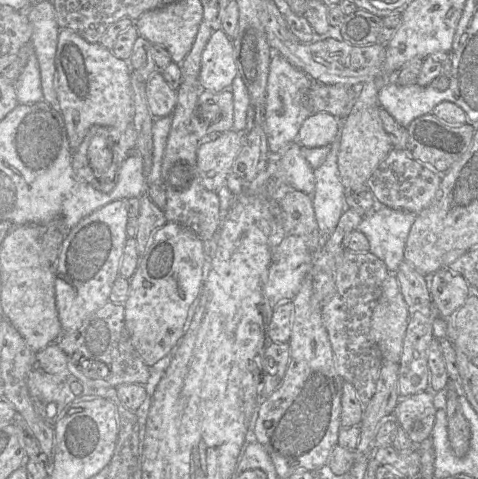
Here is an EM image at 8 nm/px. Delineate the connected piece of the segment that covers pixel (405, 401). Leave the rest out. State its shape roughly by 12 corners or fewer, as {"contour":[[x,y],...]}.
{"contour":[[435,393],[399,400],[394,417],[415,445],[431,437]]}

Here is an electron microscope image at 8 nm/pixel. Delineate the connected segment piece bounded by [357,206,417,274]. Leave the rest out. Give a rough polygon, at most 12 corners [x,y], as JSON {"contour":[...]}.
{"contour":[[377,206],[357,230],[395,274],[417,215]]}

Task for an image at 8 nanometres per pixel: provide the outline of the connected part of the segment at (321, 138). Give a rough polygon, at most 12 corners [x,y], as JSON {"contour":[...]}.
{"contour":[[326,112],[311,114],[297,141],[305,148],[330,146],[339,119]]}

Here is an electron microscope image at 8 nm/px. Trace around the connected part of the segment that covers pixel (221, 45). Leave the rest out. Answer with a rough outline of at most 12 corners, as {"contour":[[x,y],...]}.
{"contour":[[214,30],[202,52],[201,89],[230,89],[236,75],[233,42]]}

